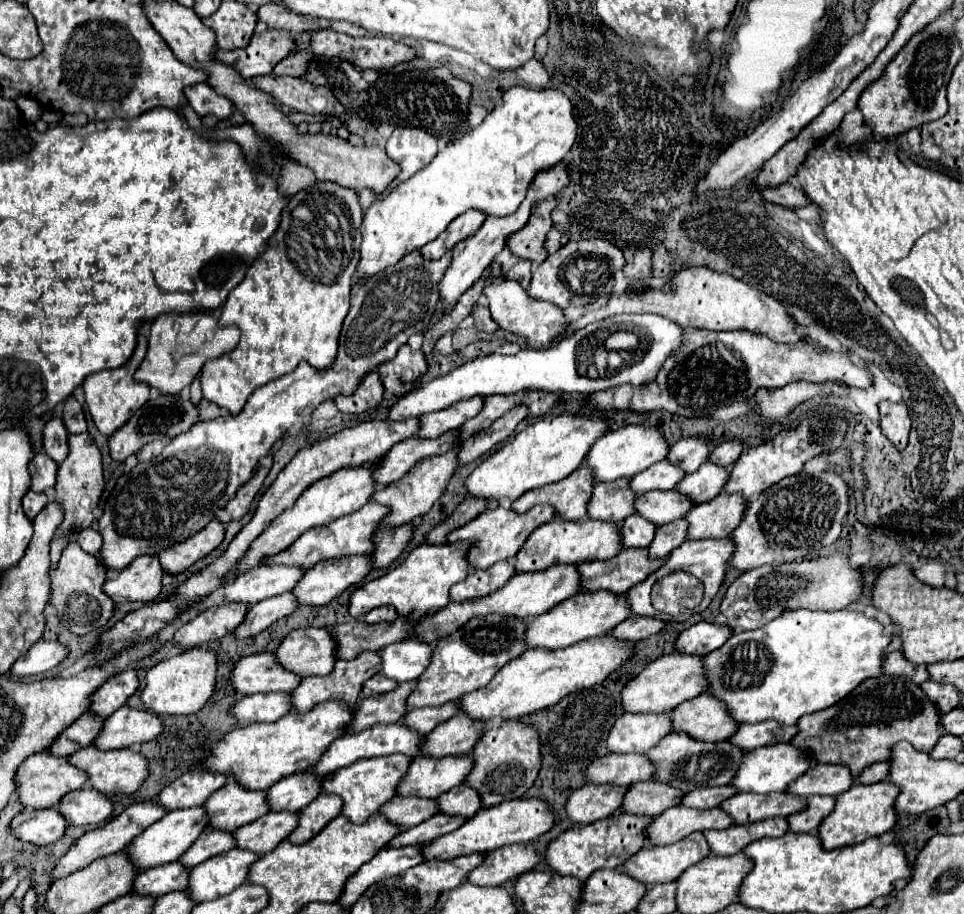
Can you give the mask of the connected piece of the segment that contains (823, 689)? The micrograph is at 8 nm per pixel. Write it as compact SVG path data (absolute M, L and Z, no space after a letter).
M786 611L782 617L762 625L760 629L734 633L728 643L704 657L706 677L710 679L708 693L722 699L728 705L730 715L740 723L774 719L782 725L796 725L802 715L832 707L852 693L862 681L880 677L882 661L890 641L892 633L886 633L882 623L868 619L858 611Z

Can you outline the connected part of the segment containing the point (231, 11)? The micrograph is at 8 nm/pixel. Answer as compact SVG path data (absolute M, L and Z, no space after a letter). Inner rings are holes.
M222 1L218 11L204 19L204 23L216 31L218 49L224 51L246 47L254 33L256 21L256 13L238 1Z

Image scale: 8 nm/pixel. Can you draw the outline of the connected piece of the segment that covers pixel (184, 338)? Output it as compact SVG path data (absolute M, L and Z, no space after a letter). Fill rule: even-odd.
M160 315L150 327L148 353L140 369L134 373L134 379L138 383L146 383L158 389L162 395L180 395L180 391L196 379L206 361L218 359L224 353L236 349L238 335L240 331L236 327L218 329L218 321L214 315L192 315L192 317Z

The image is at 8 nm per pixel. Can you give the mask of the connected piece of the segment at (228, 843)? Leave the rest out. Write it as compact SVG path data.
M206 829L202 833L202 837L196 841L196 845L192 845L192 849L188 849L188 853L184 853L184 857L180 857L180 861L184 861L184 865L188 865L188 867L194 867L214 855L234 849L234 845L236 845L236 841L230 831Z

